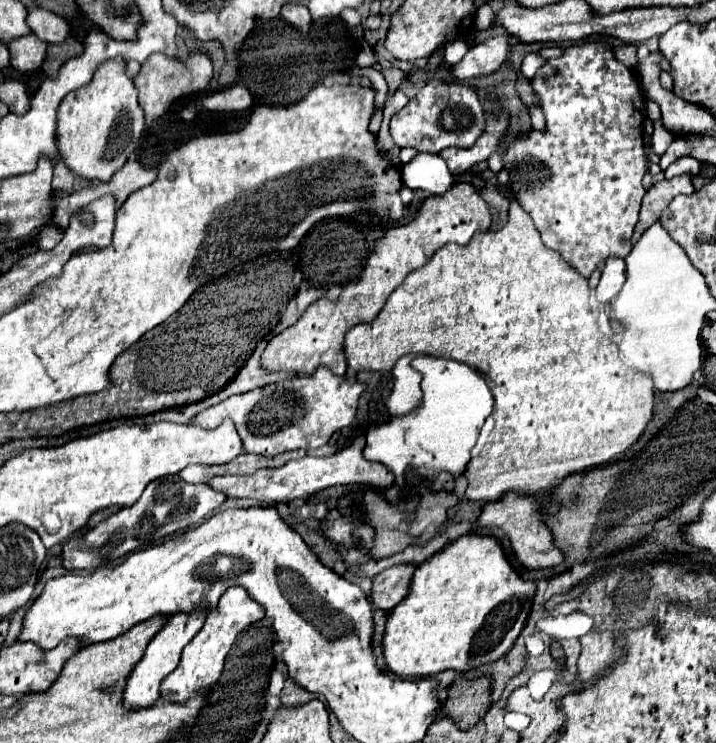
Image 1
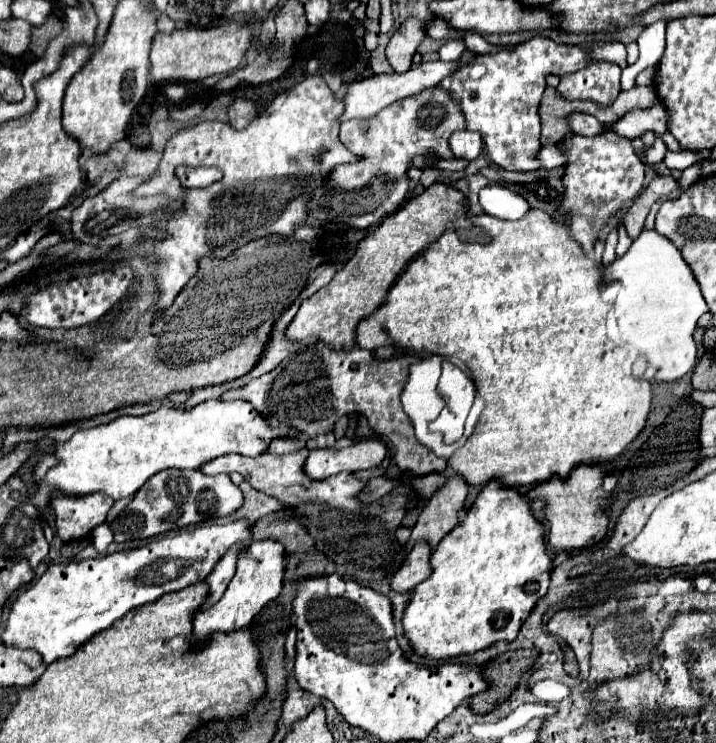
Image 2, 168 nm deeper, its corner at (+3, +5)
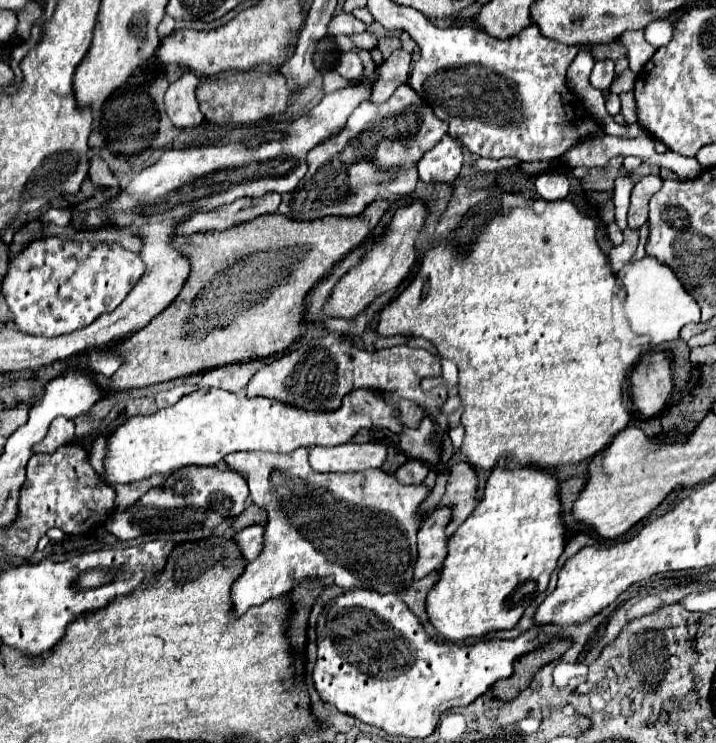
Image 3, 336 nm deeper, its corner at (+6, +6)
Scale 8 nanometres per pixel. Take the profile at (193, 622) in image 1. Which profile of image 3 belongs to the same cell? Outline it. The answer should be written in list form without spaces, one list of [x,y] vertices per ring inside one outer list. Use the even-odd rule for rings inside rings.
[[[261,524],[247,526],[245,530],[237,532],[233,538],[237,540],[243,558],[247,562],[251,562],[253,558],[257,558],[261,554],[261,548],[263,548],[263,542],[265,542],[265,526],[261,526]]]

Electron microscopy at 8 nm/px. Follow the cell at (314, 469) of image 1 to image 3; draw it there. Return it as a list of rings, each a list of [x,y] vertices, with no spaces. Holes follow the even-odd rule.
[[[381,441],[309,448],[309,462],[317,472],[363,472],[369,468],[381,468],[385,460],[387,447]]]

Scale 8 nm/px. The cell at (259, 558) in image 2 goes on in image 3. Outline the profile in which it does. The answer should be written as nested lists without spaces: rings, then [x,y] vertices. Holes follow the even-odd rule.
[[[297,448],[289,454],[273,454],[273,452],[233,452],[229,456],[225,456],[225,462],[229,468],[239,470],[241,474],[247,476],[249,482],[249,490],[251,490],[251,500],[257,506],[263,506],[267,510],[267,532],[265,532],[265,548],[259,554],[257,560],[249,562],[243,576],[233,584],[233,612],[235,616],[245,614],[251,606],[261,606],[265,604],[269,598],[279,598],[283,594],[289,594],[299,582],[309,580],[309,578],[333,578],[333,582],[337,586],[341,586],[343,590],[353,590],[353,588],[367,588],[367,590],[375,590],[375,592],[403,592],[405,588],[409,588],[409,584],[413,582],[413,564],[417,562],[417,532],[421,528],[423,516],[419,514],[421,504],[425,502],[425,498],[429,496],[429,488],[427,486],[405,486],[401,482],[397,482],[395,476],[385,474],[383,470],[367,470],[363,472],[351,472],[351,474],[323,474],[323,472],[315,472],[309,466],[307,460],[307,448]]]

